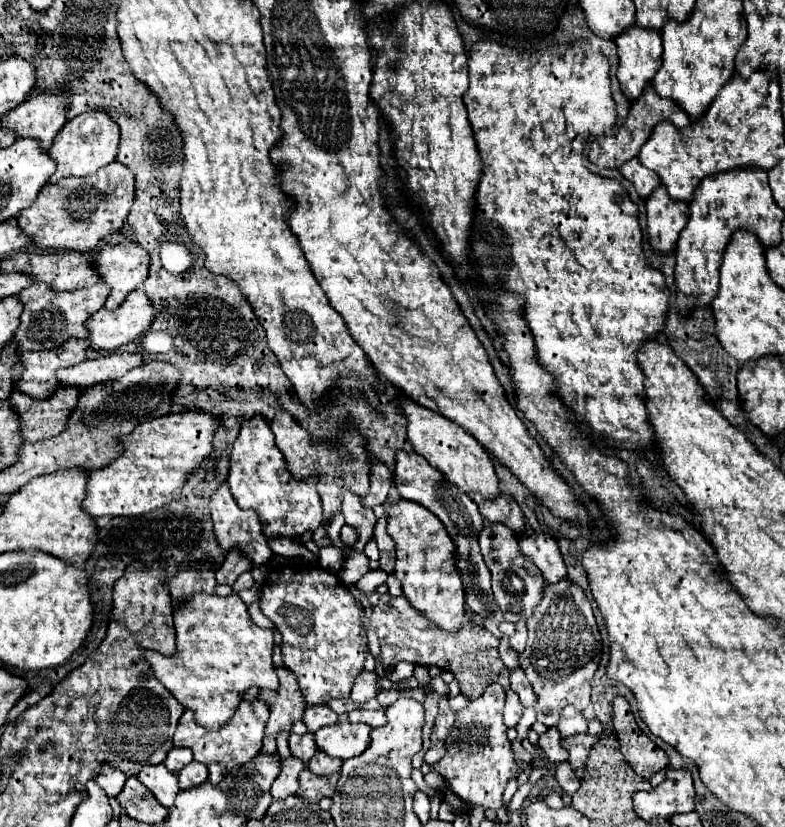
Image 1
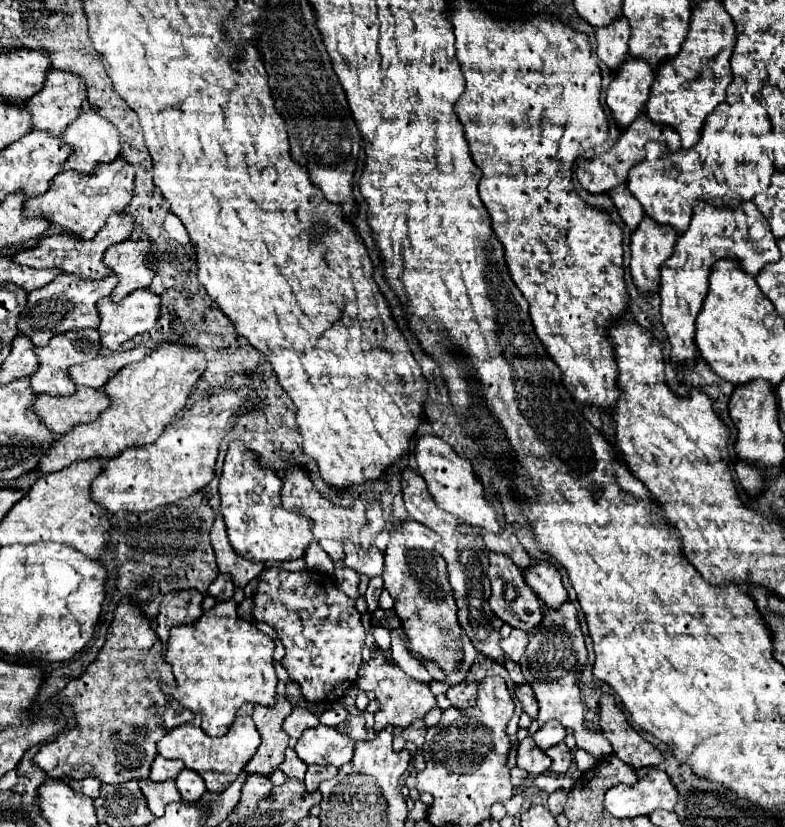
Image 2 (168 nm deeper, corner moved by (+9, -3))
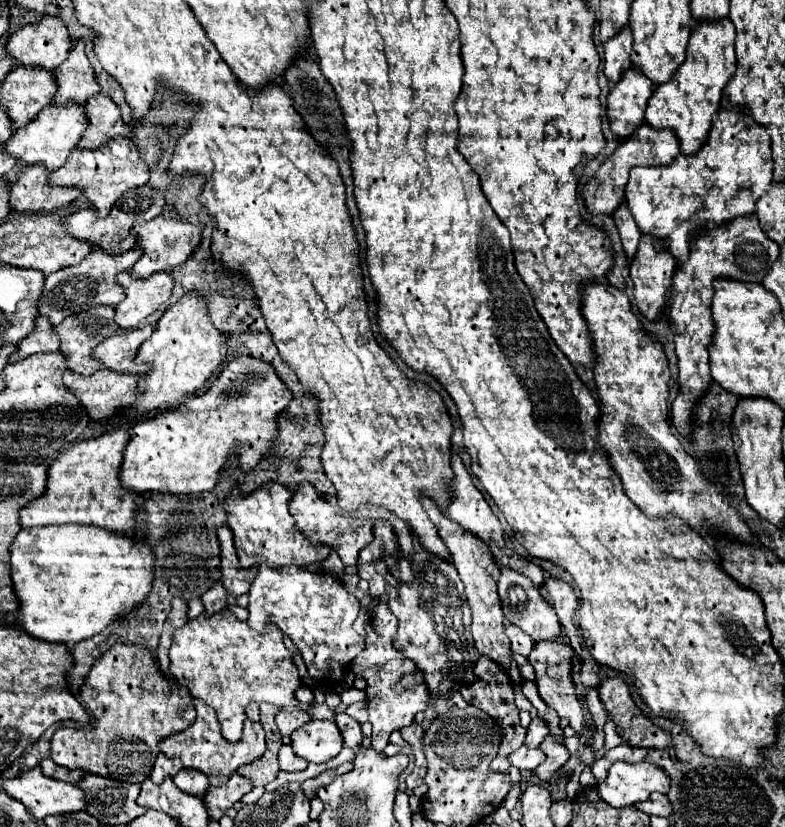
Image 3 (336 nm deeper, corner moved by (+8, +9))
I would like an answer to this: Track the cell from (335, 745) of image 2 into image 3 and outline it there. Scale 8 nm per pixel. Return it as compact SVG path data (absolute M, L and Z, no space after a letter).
M312 719L290 737L294 753L312 763L326 763L334 759L344 745L336 721L328 719Z

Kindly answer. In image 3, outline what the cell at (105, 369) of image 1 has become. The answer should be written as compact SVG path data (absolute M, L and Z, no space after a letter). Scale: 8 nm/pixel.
M148 325L144 331L128 331L122 335L112 335L104 343L92 349L92 357L102 363L106 369L114 369L116 373L138 373L134 365L134 357L138 347L152 335L154 327Z

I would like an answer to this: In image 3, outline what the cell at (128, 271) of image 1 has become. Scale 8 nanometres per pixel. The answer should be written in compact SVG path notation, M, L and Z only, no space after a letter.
M164 217L144 221L144 225L138 229L138 245L136 245L142 249L142 257L128 271L130 277L146 279L152 273L166 271L184 263L190 257L190 253L196 249L196 245L200 243L200 239L202 239L202 225L192 225L180 219L164 219Z

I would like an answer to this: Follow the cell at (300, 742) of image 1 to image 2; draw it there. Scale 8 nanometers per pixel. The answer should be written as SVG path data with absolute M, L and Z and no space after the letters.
M287 749L287 753L285 753L285 761L279 765L279 769L281 769L287 777L291 777L291 779L299 779L299 781L303 781L305 773L307 773L307 765L297 757L297 753L295 753L293 749Z

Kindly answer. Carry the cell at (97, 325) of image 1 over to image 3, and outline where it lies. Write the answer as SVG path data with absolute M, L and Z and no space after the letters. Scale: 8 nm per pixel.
M122 271L116 279L126 293L126 299L116 305L114 313L114 321L122 329L136 327L140 321L152 315L162 303L168 301L174 285L166 271L154 273L148 279L132 279L126 271Z

